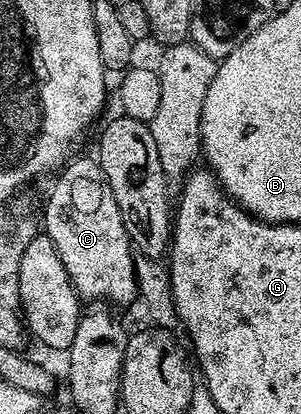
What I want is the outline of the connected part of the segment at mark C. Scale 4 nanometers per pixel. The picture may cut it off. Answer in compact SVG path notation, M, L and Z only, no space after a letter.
M97 159L73 160L57 173L58 181L46 200L44 234L52 238L56 254L60 254L60 262L64 262L64 270L68 270L68 278L83 301L105 302L110 306L135 303L138 295L138 283L134 277L135 253L120 218L120 206L116 206L116 198L112 198L112 186L108 186Z

